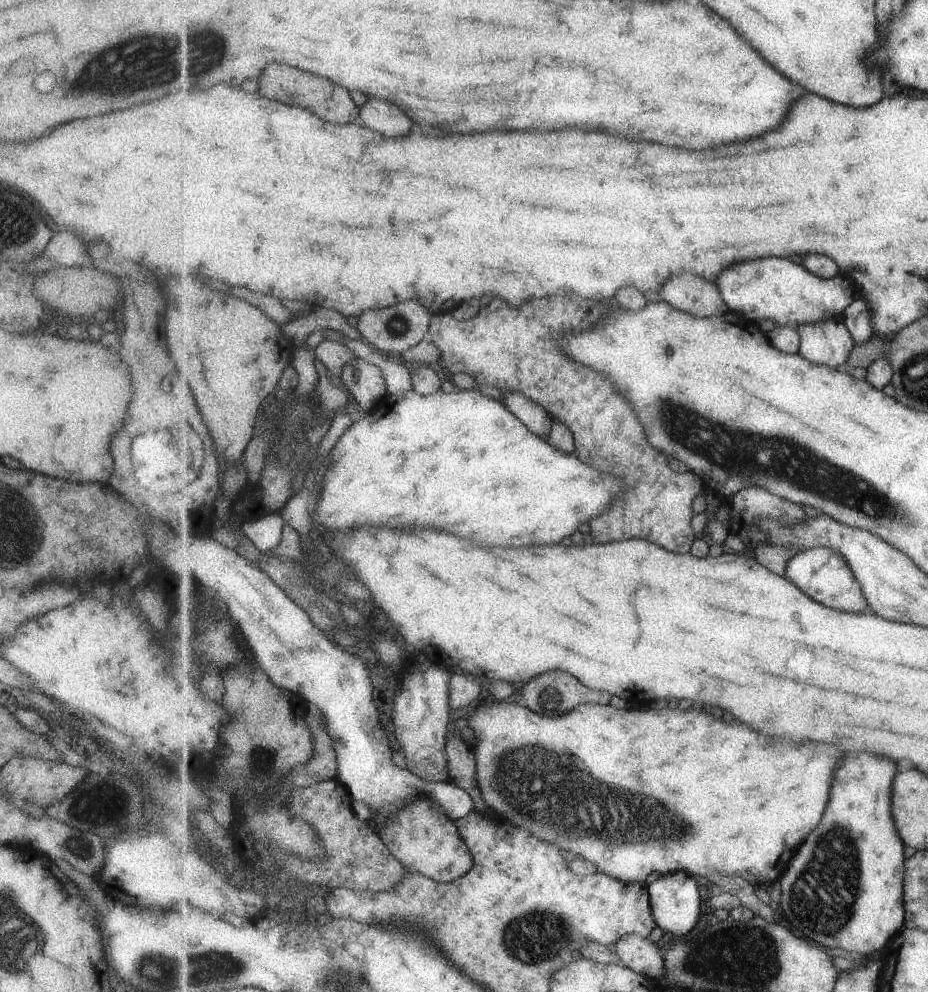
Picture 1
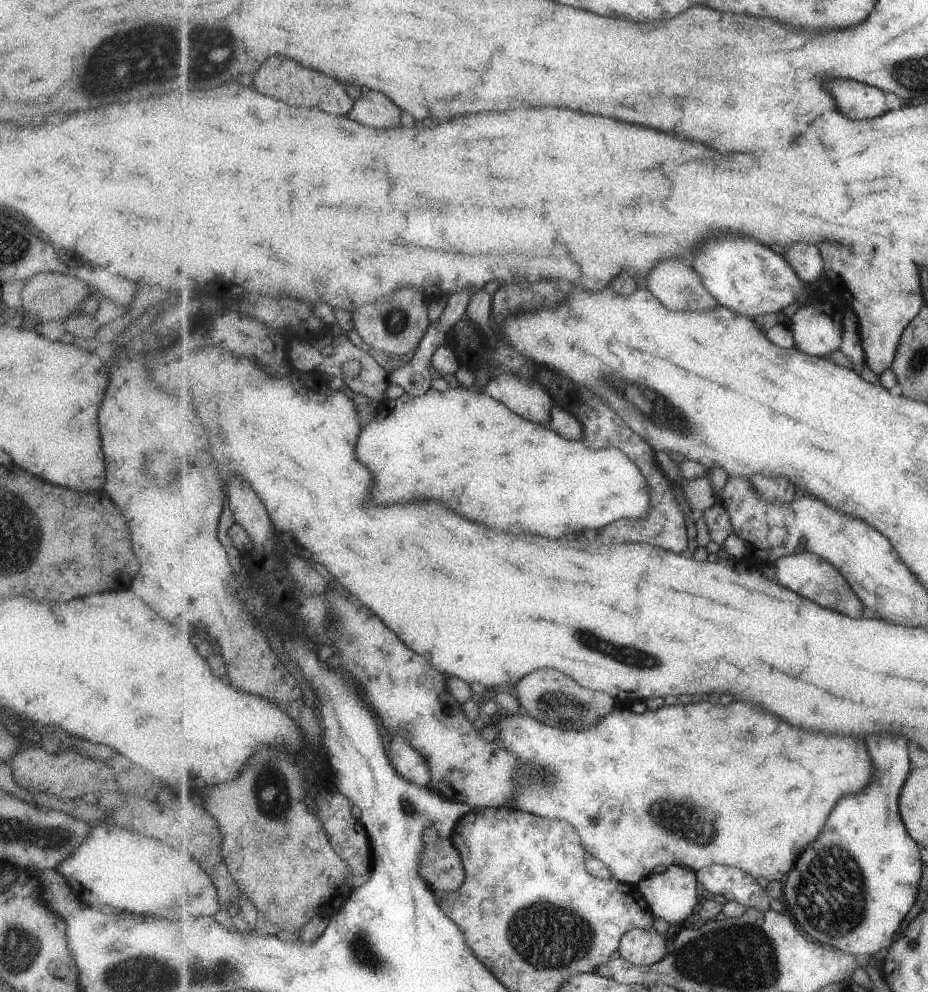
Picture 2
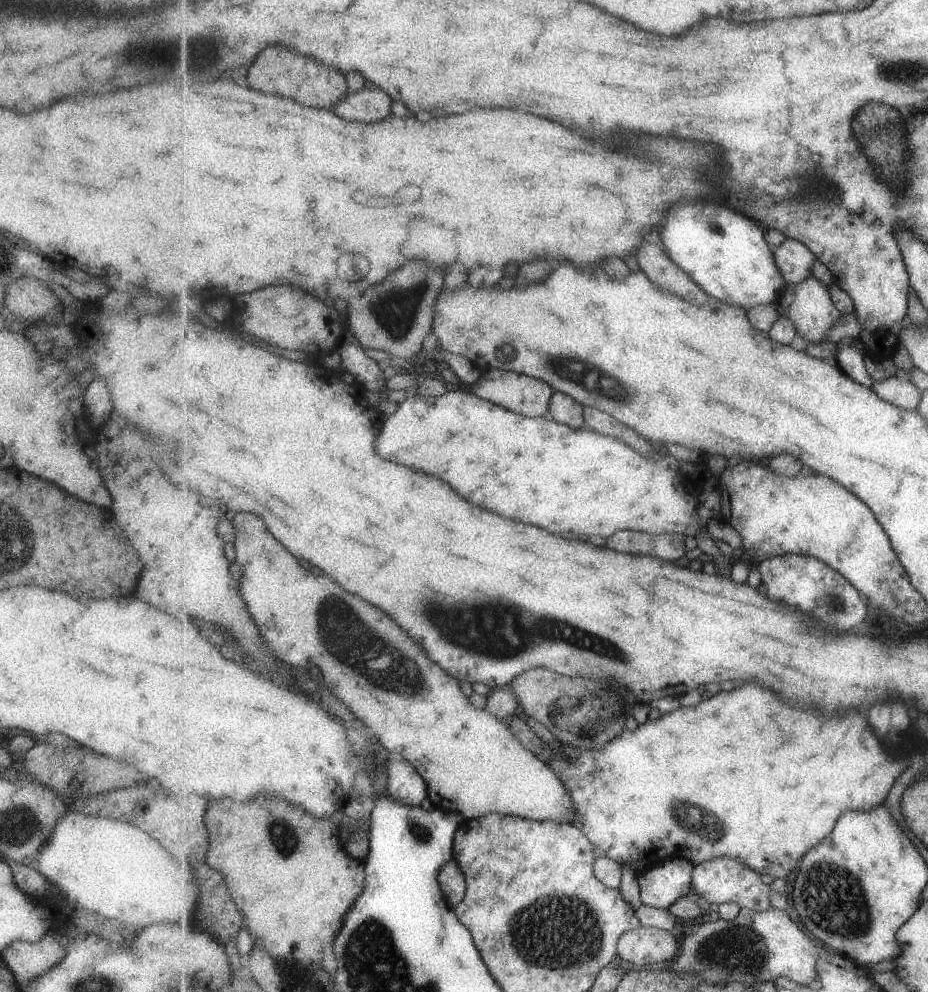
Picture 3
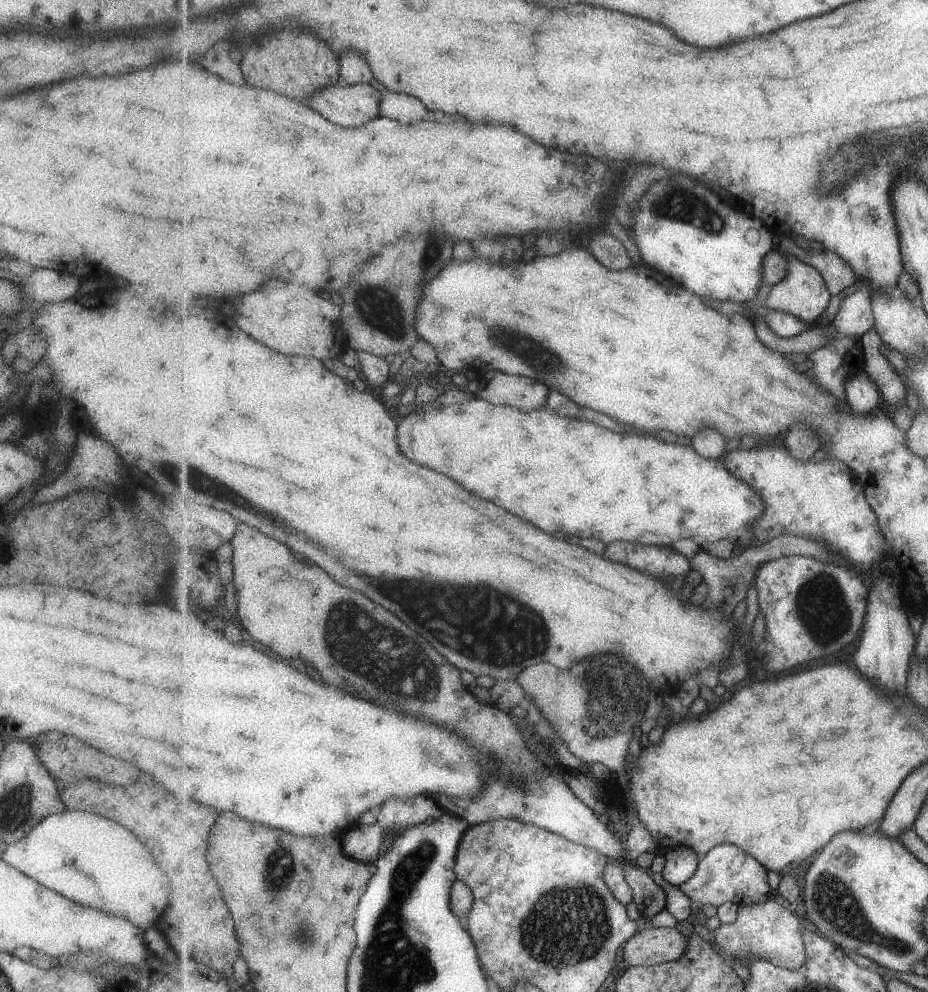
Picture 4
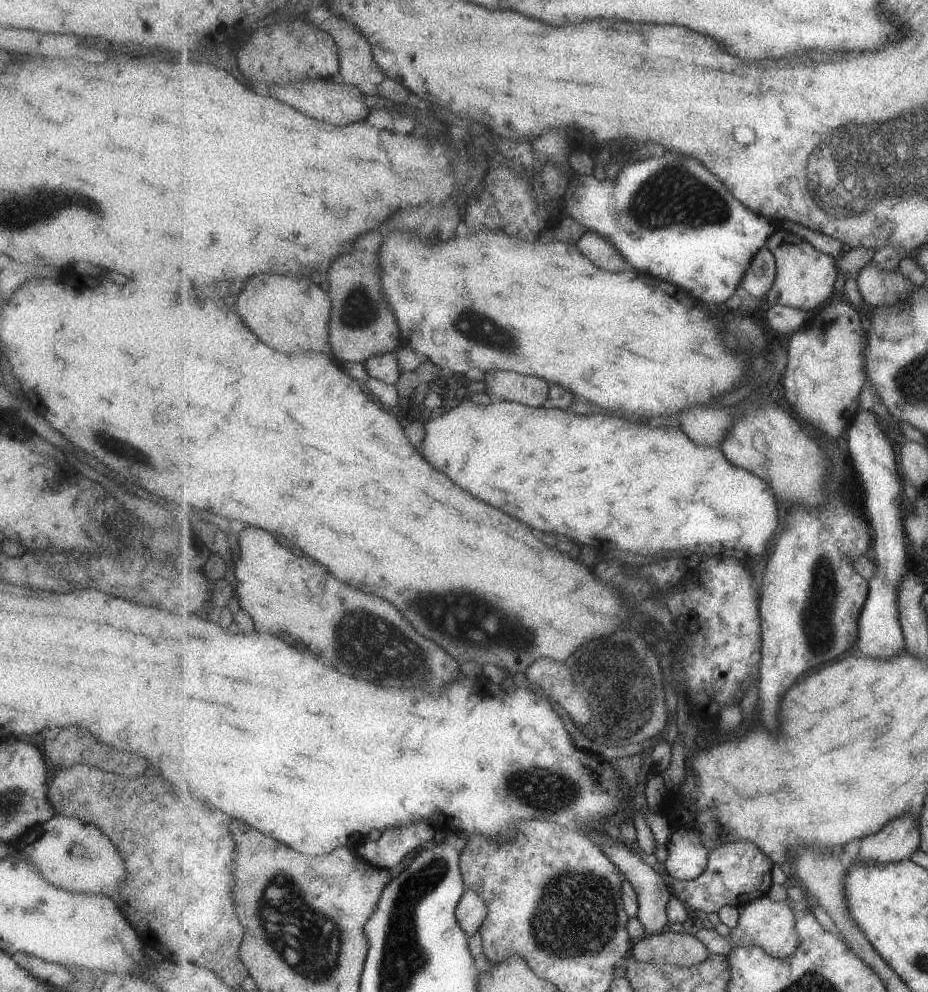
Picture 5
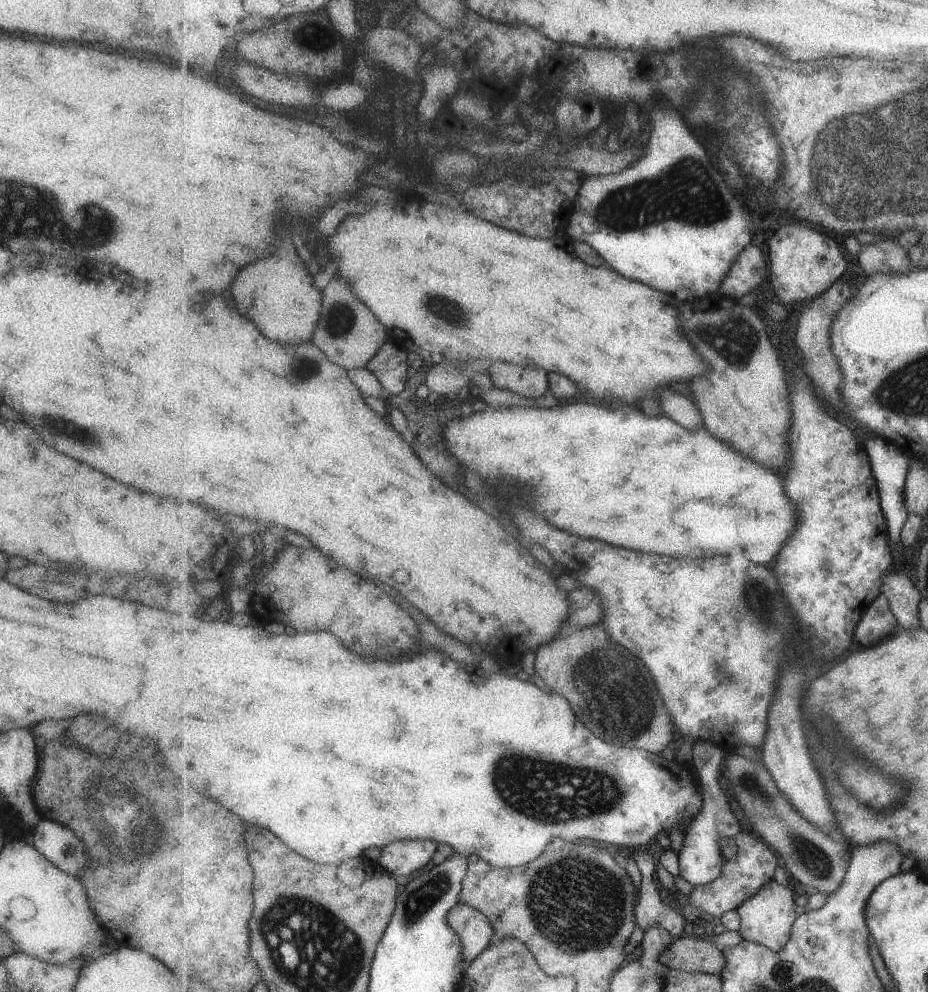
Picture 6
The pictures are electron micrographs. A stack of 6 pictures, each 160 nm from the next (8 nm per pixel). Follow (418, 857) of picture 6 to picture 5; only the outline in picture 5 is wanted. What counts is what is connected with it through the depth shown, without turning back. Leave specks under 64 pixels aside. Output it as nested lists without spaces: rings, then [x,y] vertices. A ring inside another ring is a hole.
[[[417,822],[411,826],[391,828],[383,832],[383,836],[377,842],[367,840],[355,851],[361,852],[361,858],[367,858],[371,864],[388,870],[401,864],[407,854],[421,850],[427,842],[436,841],[439,836],[441,834],[435,826],[427,822]]]

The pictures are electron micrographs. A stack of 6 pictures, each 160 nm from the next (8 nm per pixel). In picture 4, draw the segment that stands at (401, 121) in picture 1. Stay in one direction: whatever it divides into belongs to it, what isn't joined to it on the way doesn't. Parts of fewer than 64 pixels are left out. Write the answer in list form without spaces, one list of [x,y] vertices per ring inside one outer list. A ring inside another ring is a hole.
[[[369,83],[325,87],[307,100],[311,108],[341,126],[361,126],[379,116],[383,94]]]

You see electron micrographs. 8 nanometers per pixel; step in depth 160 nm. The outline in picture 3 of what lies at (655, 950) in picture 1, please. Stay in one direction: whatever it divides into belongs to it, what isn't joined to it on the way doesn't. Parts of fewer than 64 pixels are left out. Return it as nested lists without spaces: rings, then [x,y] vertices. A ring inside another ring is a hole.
[[[642,927],[623,934],[618,956],[634,968],[655,967],[672,962],[679,956],[680,948],[672,932]]]

